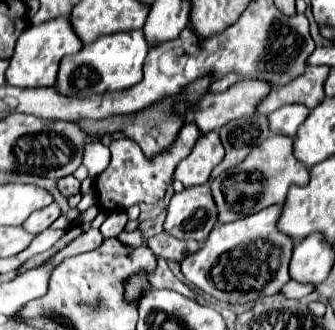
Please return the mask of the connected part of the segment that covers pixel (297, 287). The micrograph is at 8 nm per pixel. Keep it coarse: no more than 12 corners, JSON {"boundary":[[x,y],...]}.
{"boundary":[[289,280],[281,294],[285,298],[303,298],[315,290],[314,284]]}

